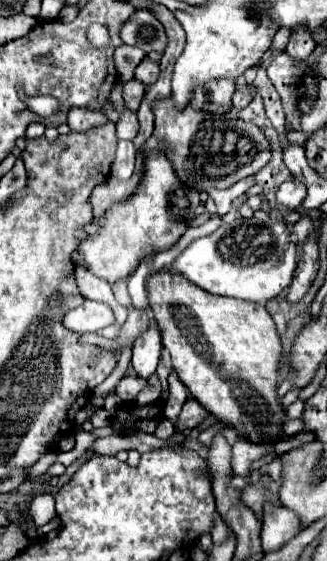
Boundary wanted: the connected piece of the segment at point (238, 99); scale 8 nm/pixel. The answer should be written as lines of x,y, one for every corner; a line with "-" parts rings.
244,75
236,80
236,90
233,96
233,106
238,109
245,108
253,99
253,96
247,90
247,84
244,83

